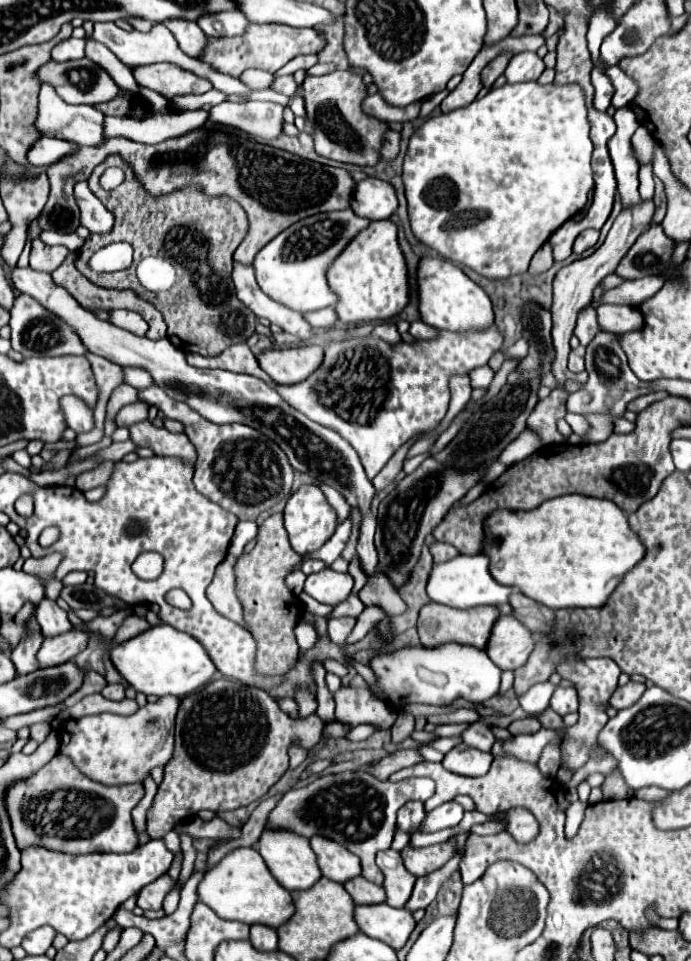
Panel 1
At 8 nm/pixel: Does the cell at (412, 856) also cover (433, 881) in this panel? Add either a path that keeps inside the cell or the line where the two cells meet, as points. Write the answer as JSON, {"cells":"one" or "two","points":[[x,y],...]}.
{"cells":"two","points":[[417,877],[428,875],[443,867],[453,857],[461,856]]}

